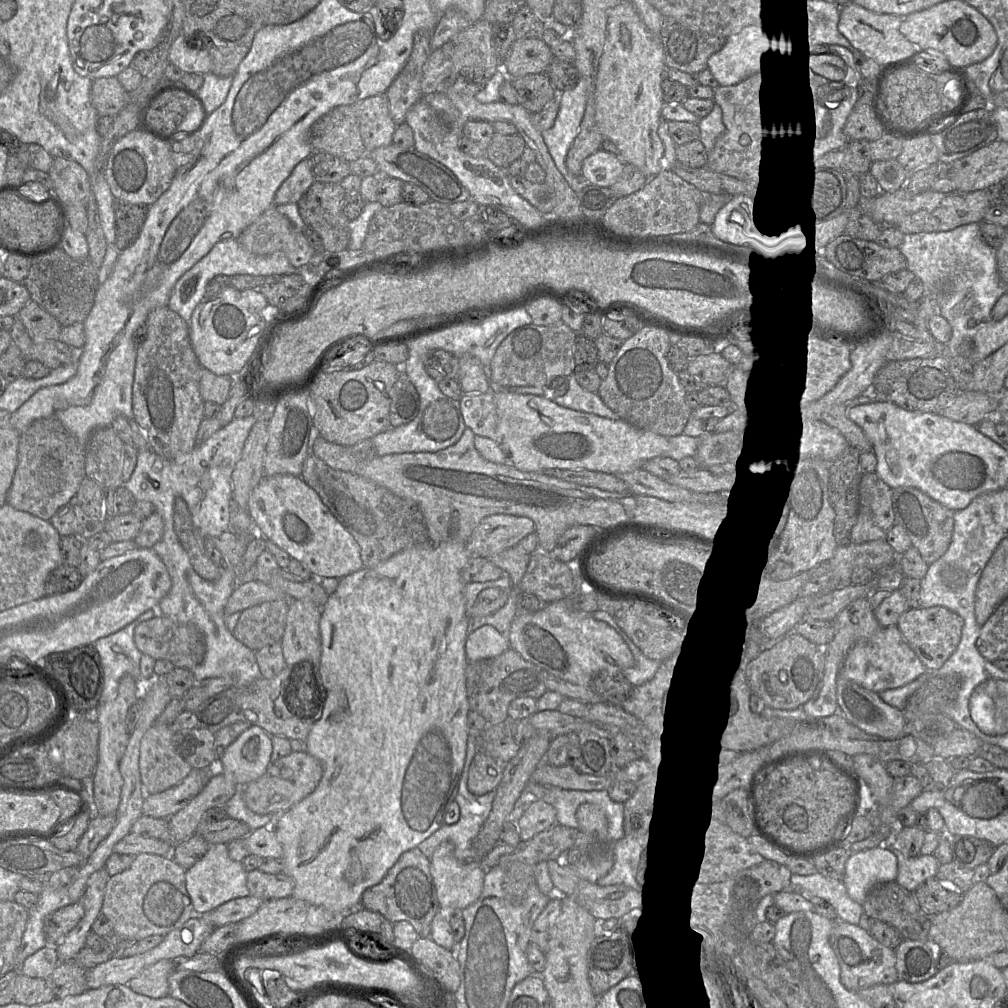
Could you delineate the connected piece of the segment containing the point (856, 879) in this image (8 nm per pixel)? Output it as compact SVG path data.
M875 847L869 850L852 853L846 862L845 874L842 882L852 900L863 904L868 891L876 884L896 881L898 861L896 856L887 847Z

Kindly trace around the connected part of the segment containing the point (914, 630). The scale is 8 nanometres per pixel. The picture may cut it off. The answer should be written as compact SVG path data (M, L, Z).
M943 607L909 608L897 623L904 639L915 651L927 670L940 668L957 649L962 634L963 618L956 612Z

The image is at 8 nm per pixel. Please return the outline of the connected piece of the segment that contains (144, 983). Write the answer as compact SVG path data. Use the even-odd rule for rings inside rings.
M162 959L146 968L128 982L136 993L151 998L162 998L169 994L169 976L174 972L172 960Z

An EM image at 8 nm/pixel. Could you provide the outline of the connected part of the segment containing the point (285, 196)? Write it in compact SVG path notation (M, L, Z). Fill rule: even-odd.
M310 157L303 159L295 166L291 174L276 191L274 205L297 203L314 181Z

